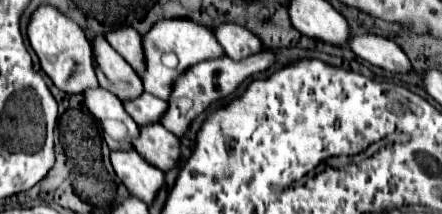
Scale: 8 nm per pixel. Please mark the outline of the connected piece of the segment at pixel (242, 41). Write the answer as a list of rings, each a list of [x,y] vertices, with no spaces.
[[[215,24],[211,32],[223,46],[225,54],[233,60],[241,60],[243,56],[261,52],[261,40],[257,40],[257,36],[253,36],[247,28],[241,28],[239,24]]]

